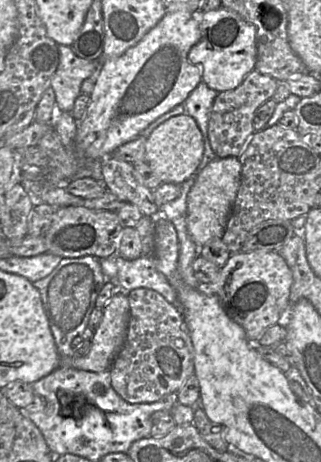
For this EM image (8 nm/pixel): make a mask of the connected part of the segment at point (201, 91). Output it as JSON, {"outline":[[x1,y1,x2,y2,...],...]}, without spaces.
{"outline":[[202,80,185,101,186,114,195,119,204,141,204,154,196,173,201,173,208,163,217,158,210,145,208,125,212,106,218,93]]}

